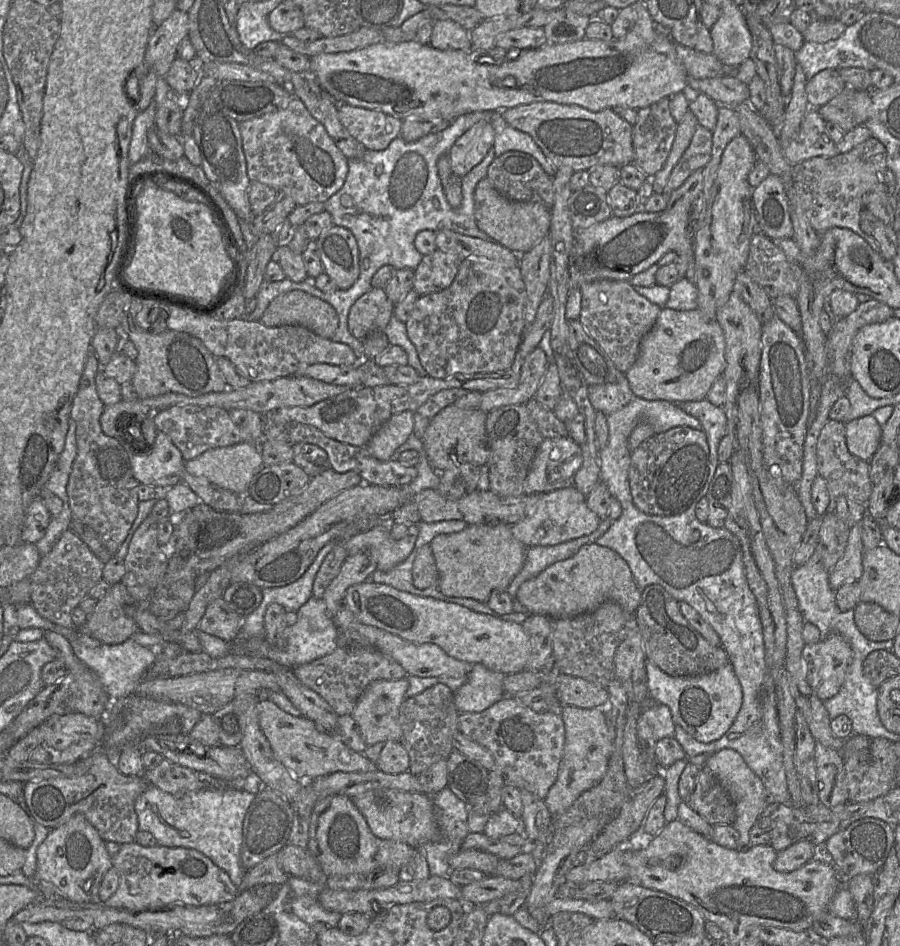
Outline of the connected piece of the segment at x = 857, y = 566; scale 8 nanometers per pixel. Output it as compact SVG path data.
M862 521L851 528L843 556L829 572L829 584L835 591L844 583L858 581L862 577L865 550L861 534Z

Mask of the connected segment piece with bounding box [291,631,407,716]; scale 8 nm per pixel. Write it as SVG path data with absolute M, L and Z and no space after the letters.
M339 631L337 648L332 653L291 670L301 684L316 692L338 716L352 714L361 694L373 681L397 680L407 676L398 662L380 652L366 640L356 639L342 631Z

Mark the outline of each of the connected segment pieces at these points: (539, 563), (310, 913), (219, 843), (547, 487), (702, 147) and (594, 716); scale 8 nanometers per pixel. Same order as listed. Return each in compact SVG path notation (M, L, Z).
M608 517L602 520L598 529L590 535L566 541L561 544L527 547L528 549L526 550L523 567L507 588L510 596L515 599L520 585L536 577L548 566L572 557L586 544L595 543L598 538L607 532L612 522L613 521Z
M288 877L291 894L288 899L288 910L308 925L316 922L336 927L341 914L325 910L318 901L319 893L326 888L298 877Z
M149 786L135 801L135 812L138 820L138 830L150 832L157 841L157 844L160 846L166 847L184 847L194 849L206 857L208 857L216 866L224 870L228 876L230 877L233 884L239 887L242 883L242 879L246 872L246 869L243 868L240 859L240 848L242 843L242 835L243 835L243 822L245 818L245 814L251 805L255 793L255 790L247 791L247 790L235 790L229 788L216 788L216 787L205 787L198 791L189 791L190 793L195 793L195 798L176 798L172 794L162 791L154 786Z
M544 438L529 468L524 494L547 493L573 485L582 461L581 447L571 438Z
M698 124L682 157L675 165L665 188L665 195L679 188L696 170L706 166L712 153L712 132Z
M563 706L562 718L566 728L564 753L556 782L551 786L545 798L549 812L554 815L563 813L582 793L603 779L612 754L606 708Z

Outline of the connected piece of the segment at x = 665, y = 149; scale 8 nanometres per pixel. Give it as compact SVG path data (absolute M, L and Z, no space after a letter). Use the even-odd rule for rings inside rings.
M664 98L645 108L638 109L638 119L633 126L632 145L634 149L633 163L651 179L664 166L676 136L678 124L674 120L669 107L669 98Z

